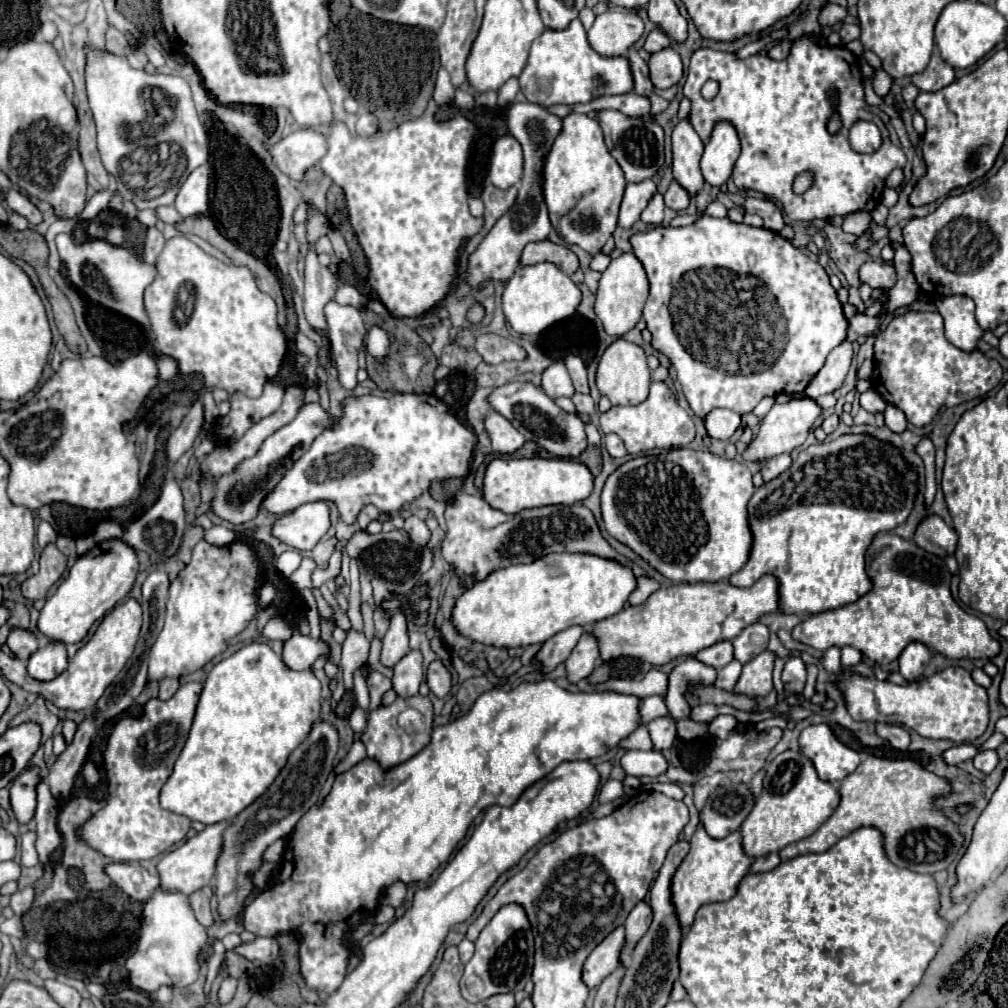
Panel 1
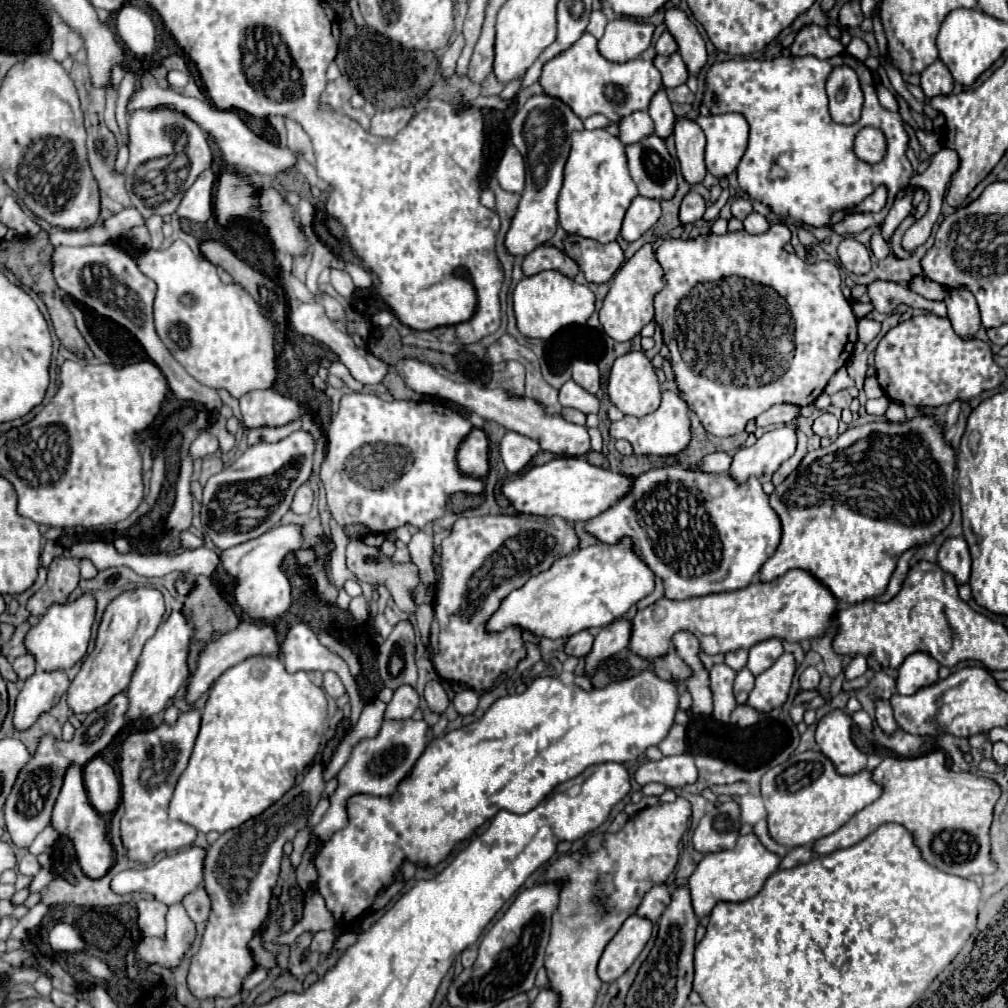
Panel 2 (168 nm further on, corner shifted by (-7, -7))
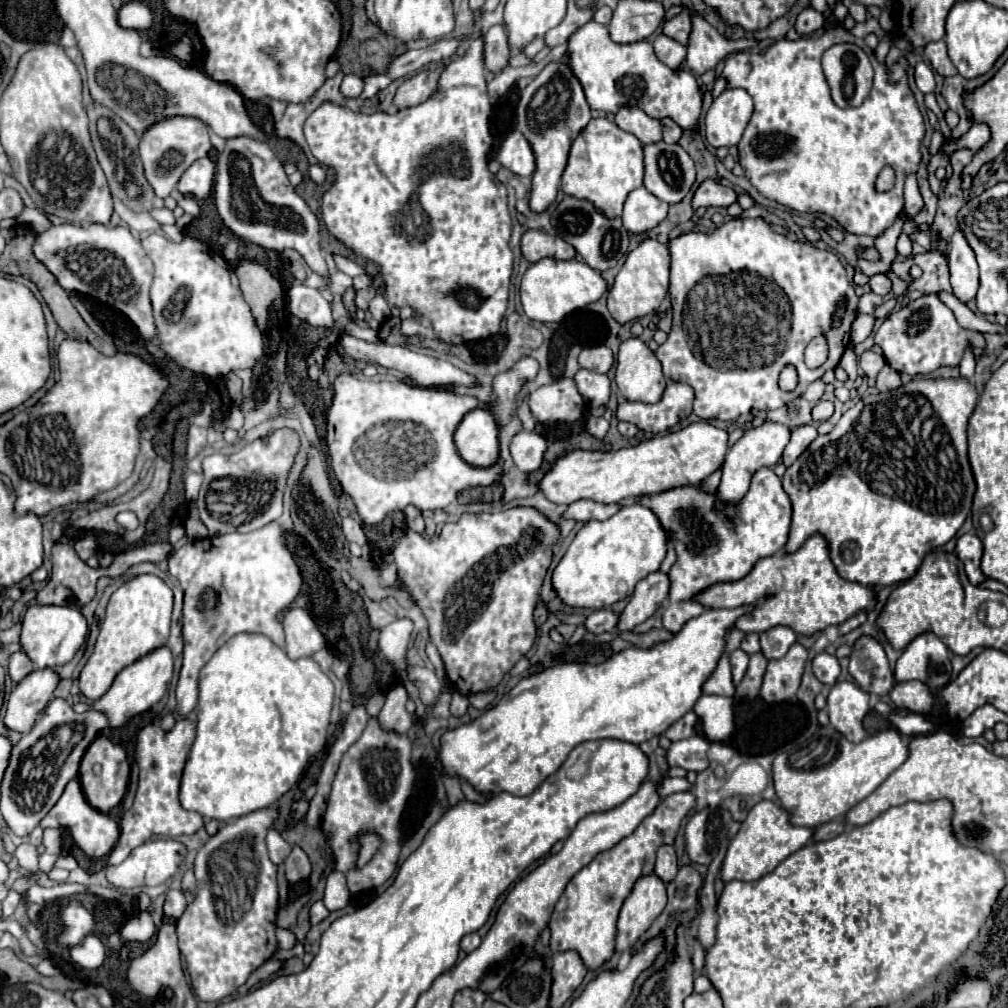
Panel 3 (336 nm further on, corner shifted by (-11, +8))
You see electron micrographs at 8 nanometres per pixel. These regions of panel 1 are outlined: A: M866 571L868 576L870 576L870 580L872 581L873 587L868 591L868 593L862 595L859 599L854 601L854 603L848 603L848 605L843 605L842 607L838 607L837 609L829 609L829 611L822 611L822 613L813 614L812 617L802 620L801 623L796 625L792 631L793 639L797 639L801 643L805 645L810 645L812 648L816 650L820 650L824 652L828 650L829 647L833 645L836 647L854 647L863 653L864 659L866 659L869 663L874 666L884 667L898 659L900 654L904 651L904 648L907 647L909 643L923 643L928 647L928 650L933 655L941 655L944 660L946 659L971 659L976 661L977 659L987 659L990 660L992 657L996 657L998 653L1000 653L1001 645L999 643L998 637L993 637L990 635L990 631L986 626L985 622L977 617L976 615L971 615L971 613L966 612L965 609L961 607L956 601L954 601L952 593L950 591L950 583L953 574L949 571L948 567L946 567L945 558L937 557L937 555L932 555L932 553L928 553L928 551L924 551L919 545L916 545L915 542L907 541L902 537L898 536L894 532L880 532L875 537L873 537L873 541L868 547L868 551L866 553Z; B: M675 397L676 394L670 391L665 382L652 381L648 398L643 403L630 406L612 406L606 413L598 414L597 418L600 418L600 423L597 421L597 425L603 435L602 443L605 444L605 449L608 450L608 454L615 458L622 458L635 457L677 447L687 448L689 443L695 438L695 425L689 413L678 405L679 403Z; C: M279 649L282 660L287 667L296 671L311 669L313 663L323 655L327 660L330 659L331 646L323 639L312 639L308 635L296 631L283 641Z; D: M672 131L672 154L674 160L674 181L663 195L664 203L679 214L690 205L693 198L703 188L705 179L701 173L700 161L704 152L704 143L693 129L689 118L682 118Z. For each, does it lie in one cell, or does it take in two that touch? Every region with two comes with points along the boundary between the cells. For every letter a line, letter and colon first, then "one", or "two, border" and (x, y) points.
A: one
B: two, border (603, 435), (610, 432), (615, 433), (623, 442), (628, 456)
C: one
D: two, border (674, 180), (684, 188), (693, 197)

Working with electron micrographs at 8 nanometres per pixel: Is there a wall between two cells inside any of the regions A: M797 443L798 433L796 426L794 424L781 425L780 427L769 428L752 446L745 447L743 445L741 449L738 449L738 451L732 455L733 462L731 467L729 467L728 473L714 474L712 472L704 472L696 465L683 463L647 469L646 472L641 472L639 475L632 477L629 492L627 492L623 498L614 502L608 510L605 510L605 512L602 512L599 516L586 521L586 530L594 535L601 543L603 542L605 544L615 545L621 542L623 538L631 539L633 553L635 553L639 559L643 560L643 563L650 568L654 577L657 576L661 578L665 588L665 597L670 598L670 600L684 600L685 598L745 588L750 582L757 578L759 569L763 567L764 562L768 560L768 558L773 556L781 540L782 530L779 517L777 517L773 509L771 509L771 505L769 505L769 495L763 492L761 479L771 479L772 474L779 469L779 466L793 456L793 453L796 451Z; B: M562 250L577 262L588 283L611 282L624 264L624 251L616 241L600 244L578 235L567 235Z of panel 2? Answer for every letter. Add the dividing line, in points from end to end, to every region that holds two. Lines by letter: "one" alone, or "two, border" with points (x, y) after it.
A: two, border (727, 473), (730, 473), (738, 481), (744, 481), (751, 475), (761, 478)
B: one

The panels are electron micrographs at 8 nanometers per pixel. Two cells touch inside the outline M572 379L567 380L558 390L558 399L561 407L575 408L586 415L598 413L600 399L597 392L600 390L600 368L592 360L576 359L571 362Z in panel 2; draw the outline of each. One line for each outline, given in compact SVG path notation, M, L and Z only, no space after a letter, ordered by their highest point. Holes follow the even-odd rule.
M576 359L571 362L572 379L580 388L597 395L600 390L600 368L592 360Z
M573 379L567 380L567 382L559 388L558 399L561 407L575 408L586 415L598 413L600 408L599 397L584 391Z

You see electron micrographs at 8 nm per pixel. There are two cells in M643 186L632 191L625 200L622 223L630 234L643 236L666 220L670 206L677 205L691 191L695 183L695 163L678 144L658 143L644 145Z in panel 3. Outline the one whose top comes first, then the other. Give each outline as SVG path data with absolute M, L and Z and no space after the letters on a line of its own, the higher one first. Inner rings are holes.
M658 143L644 145L644 180L643 186L648 193L655 195L661 201L668 205L677 205L683 201L683 198L691 191L695 183L695 163L689 154L678 144Z
M641 186L628 195L620 217L627 232L643 236L666 220L669 209L668 203Z

